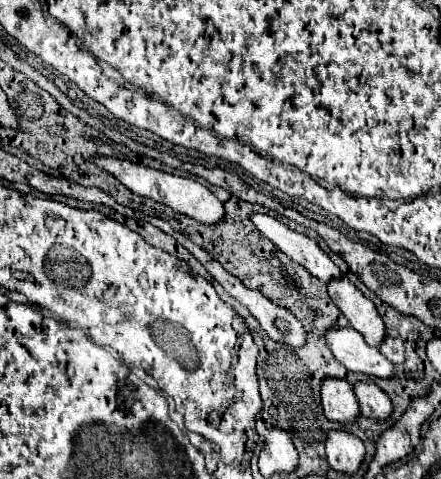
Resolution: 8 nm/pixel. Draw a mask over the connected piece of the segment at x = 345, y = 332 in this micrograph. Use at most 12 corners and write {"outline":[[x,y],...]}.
{"outline":[[353,327],[327,331],[337,361],[381,379],[395,365]]}

